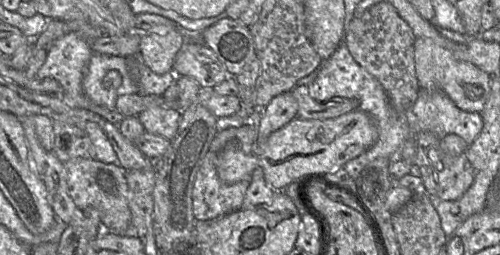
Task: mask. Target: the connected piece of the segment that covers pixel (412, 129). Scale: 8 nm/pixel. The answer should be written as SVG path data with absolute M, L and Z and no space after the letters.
M345 42L340 44L329 59L322 61L316 79L307 87L310 97L321 103L329 102L332 99L357 99L359 110L369 115L376 125L378 129L376 143L343 166L354 180L375 159L385 158L392 161L396 158L403 141L408 136L414 135L415 132L430 131L440 138L448 134L456 134L464 139L469 147L483 127L480 113L461 110L445 93L436 89L420 88L413 106L405 113L398 113L392 107L382 85L355 61Z

